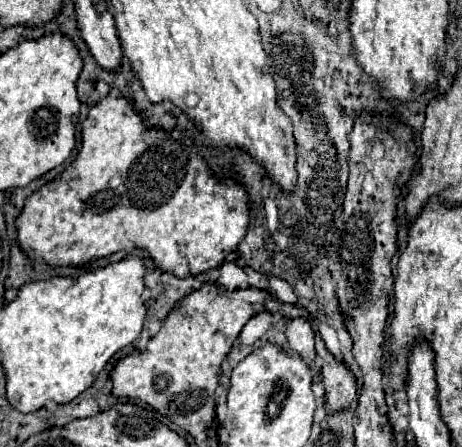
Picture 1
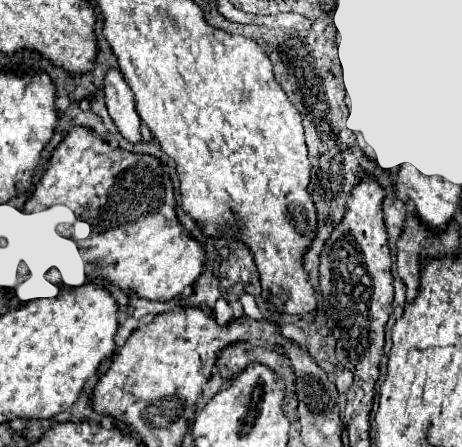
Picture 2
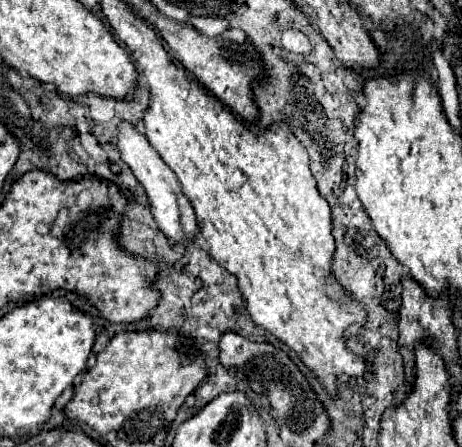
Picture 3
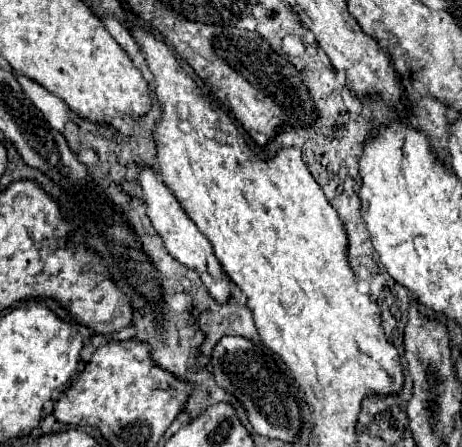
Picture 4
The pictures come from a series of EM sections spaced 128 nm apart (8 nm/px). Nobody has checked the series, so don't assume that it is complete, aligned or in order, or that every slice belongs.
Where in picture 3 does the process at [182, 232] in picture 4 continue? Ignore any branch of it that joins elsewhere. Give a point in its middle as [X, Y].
[252, 197]

